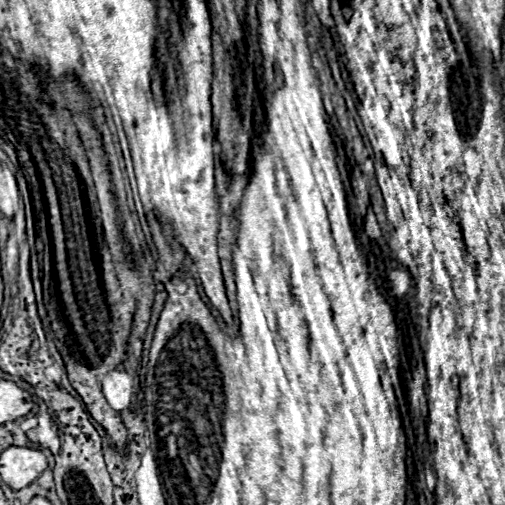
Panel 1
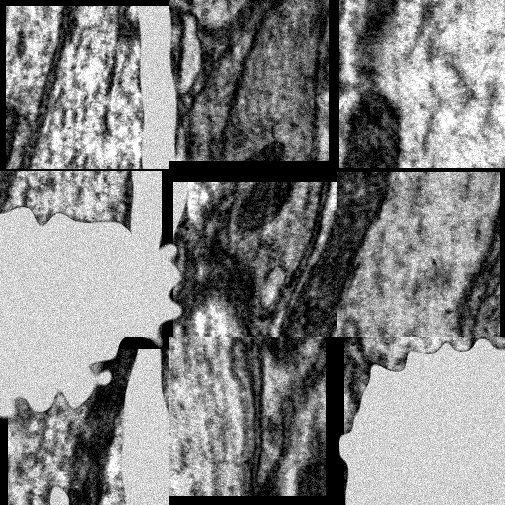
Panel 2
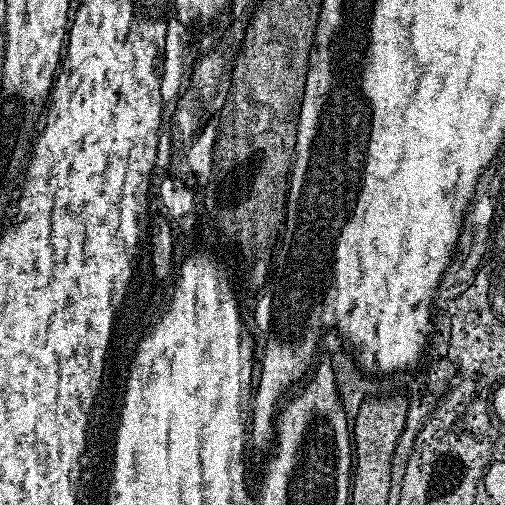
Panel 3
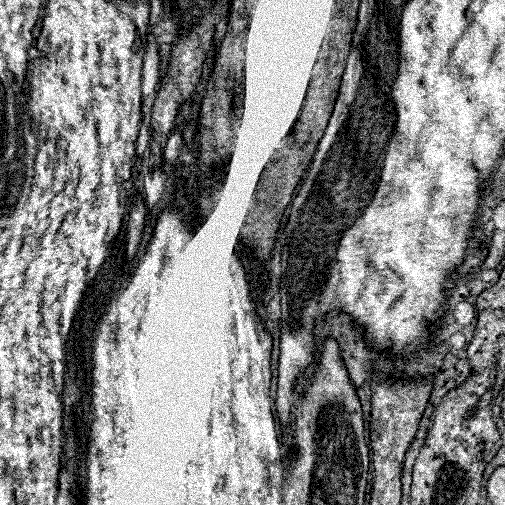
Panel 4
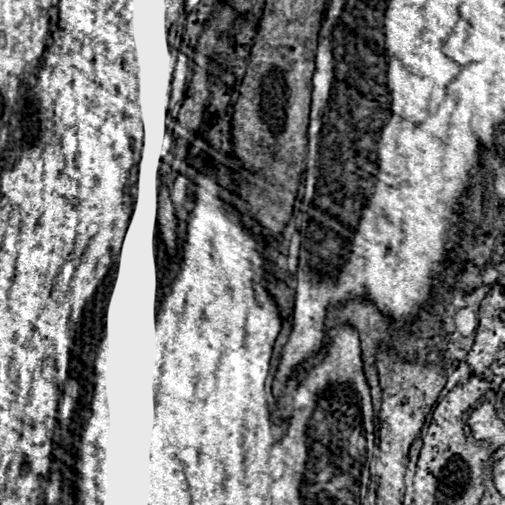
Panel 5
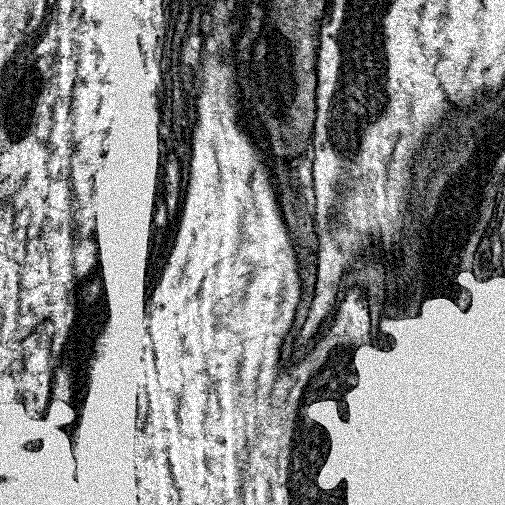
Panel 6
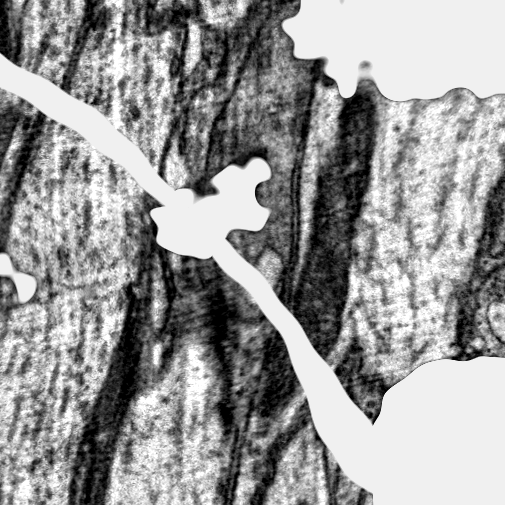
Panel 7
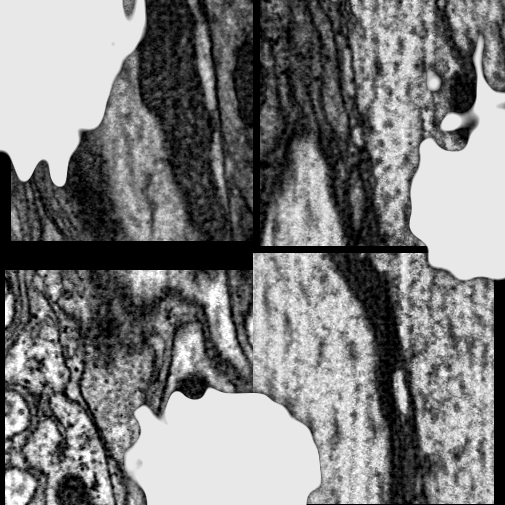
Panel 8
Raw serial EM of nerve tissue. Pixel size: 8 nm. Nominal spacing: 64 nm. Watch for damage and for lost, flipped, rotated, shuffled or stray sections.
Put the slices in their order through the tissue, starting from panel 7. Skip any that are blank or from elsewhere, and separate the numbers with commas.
7, 2, 3, 4, 5, 8, 6, 1

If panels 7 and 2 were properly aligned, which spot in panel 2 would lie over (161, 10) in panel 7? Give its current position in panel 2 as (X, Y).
(129, 35)

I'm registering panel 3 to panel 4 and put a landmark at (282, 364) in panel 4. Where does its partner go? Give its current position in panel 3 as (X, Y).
(267, 358)

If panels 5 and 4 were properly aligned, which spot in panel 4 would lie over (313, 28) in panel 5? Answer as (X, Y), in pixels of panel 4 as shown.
(346, 30)

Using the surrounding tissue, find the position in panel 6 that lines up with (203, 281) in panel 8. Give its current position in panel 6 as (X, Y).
(341, 263)

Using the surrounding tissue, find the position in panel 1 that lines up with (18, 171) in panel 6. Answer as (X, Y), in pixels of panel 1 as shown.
(460, 171)

